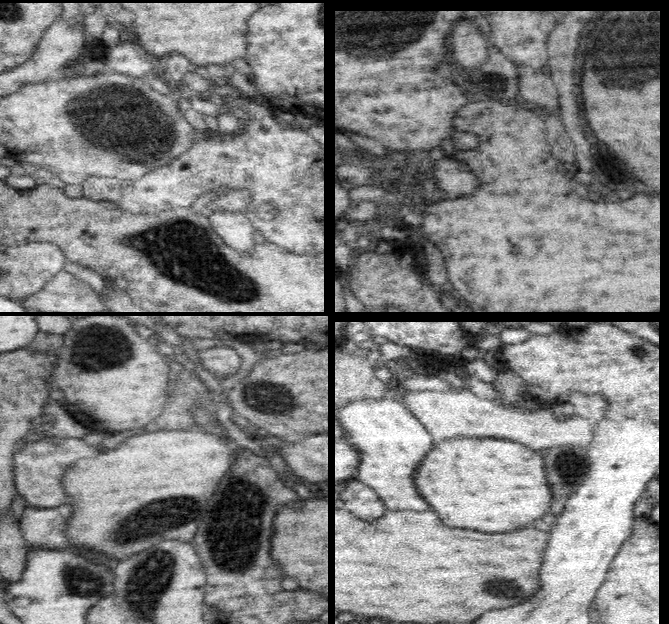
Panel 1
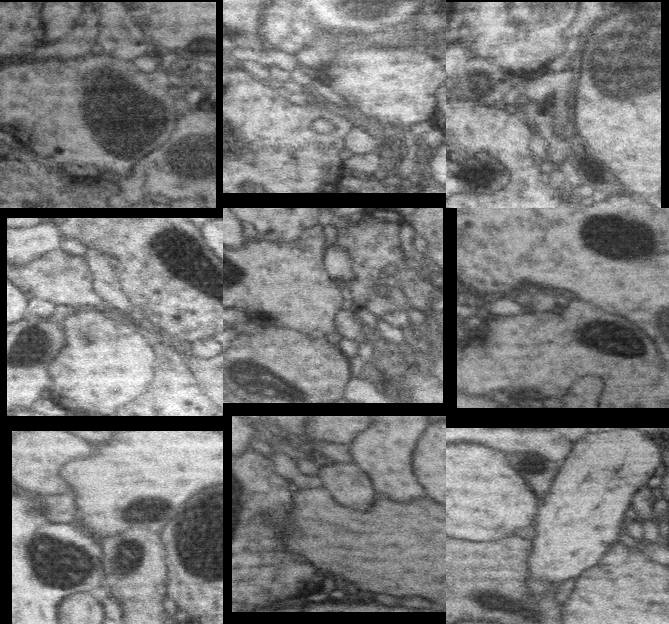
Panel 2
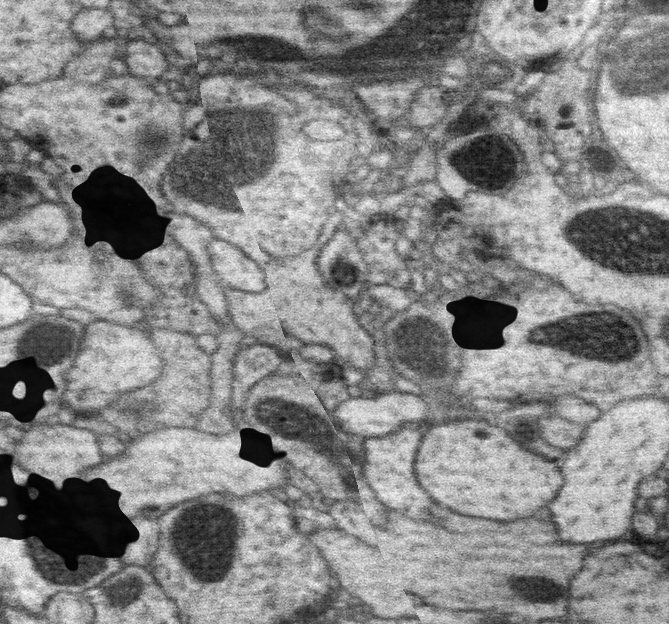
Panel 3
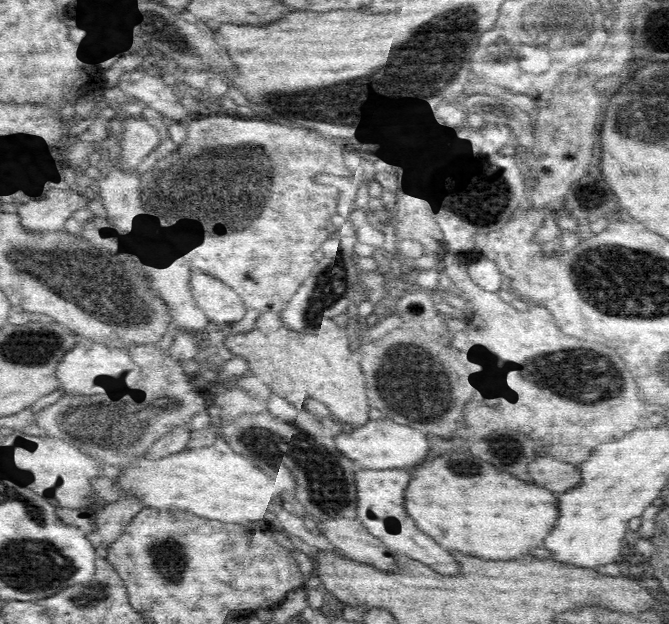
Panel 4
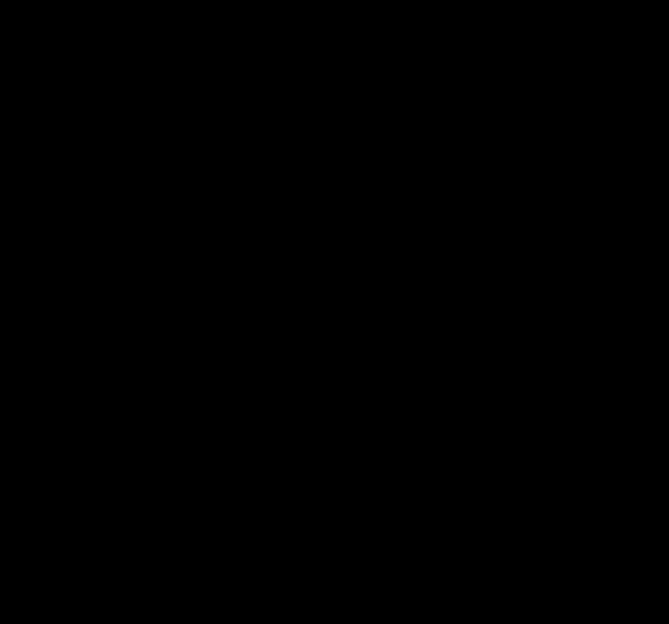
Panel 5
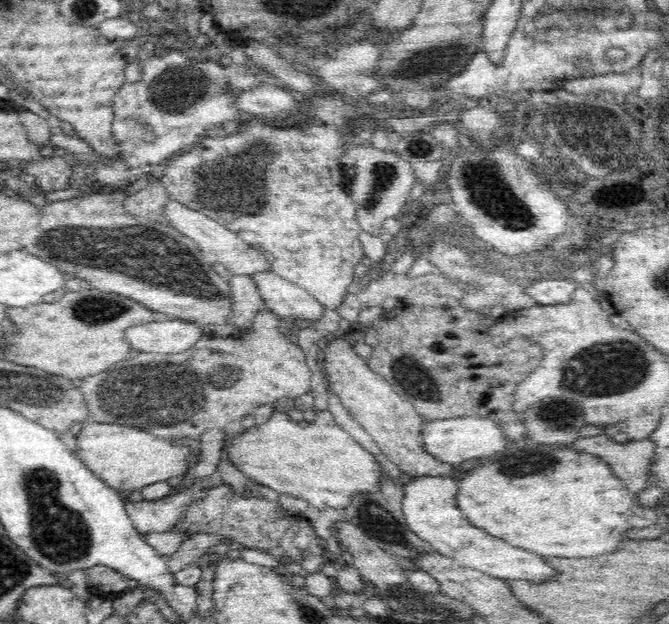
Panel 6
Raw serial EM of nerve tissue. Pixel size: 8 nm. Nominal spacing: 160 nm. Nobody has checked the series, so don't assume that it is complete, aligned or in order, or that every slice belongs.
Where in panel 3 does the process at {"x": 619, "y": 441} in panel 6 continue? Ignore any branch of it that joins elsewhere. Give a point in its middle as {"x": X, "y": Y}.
{"x": 557, "y": 432}

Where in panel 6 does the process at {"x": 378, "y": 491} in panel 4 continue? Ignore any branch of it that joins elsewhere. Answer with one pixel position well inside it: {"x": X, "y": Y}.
{"x": 430, "y": 506}

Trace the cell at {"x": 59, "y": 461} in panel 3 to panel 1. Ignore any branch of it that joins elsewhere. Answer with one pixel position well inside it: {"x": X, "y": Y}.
{"x": 39, "y": 468}

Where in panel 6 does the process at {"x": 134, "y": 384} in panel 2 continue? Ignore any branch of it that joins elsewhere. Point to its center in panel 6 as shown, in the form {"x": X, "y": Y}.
{"x": 172, "y": 336}

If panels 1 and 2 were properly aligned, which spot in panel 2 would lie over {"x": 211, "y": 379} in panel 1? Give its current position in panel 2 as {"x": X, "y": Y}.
{"x": 187, "y": 370}

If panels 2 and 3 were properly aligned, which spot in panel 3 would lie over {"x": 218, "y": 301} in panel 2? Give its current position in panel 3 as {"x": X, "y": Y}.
{"x": 216, "y": 304}

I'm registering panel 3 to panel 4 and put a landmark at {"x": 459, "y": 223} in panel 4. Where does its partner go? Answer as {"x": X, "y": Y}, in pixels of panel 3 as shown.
{"x": 474, "y": 194}

